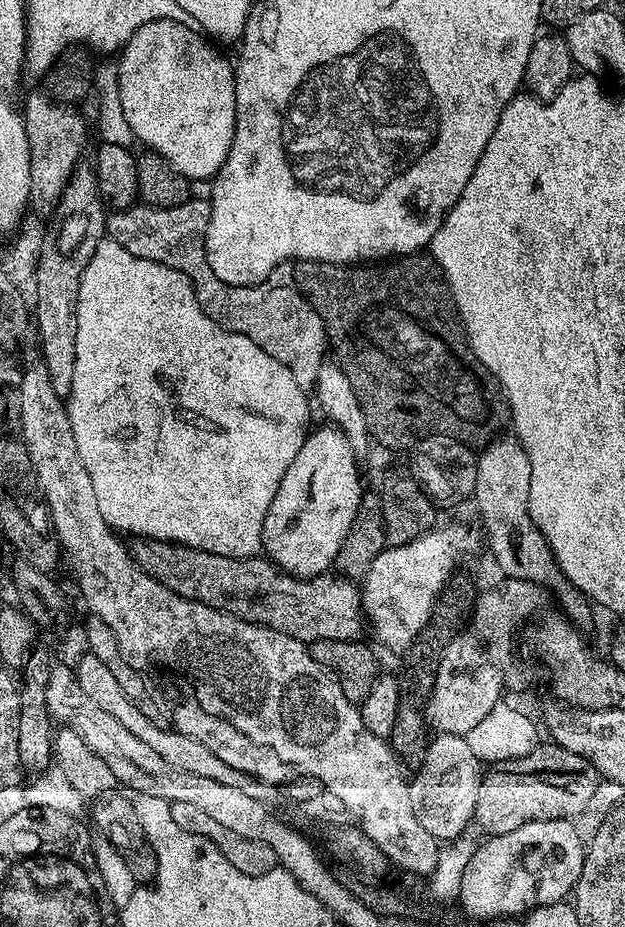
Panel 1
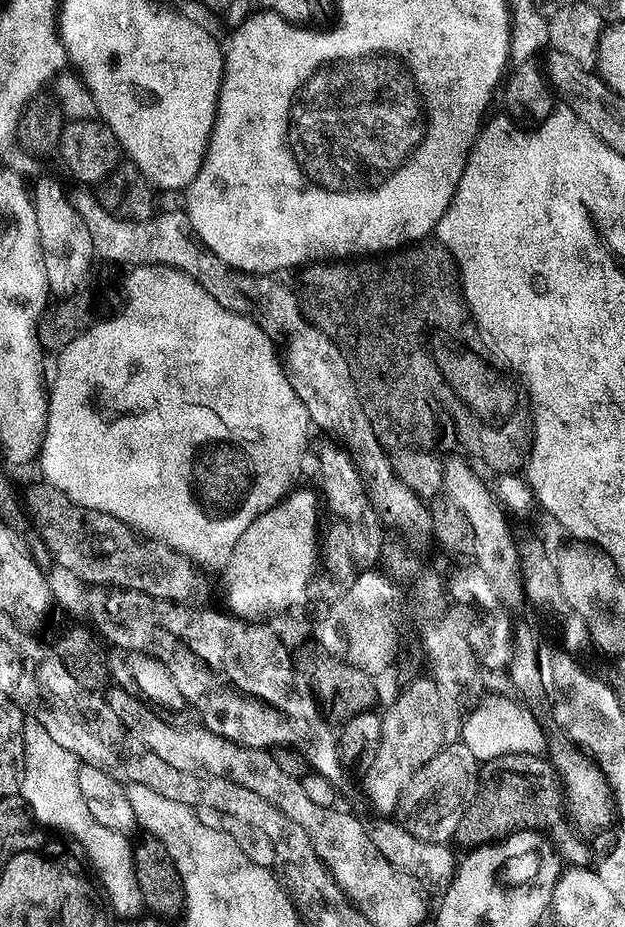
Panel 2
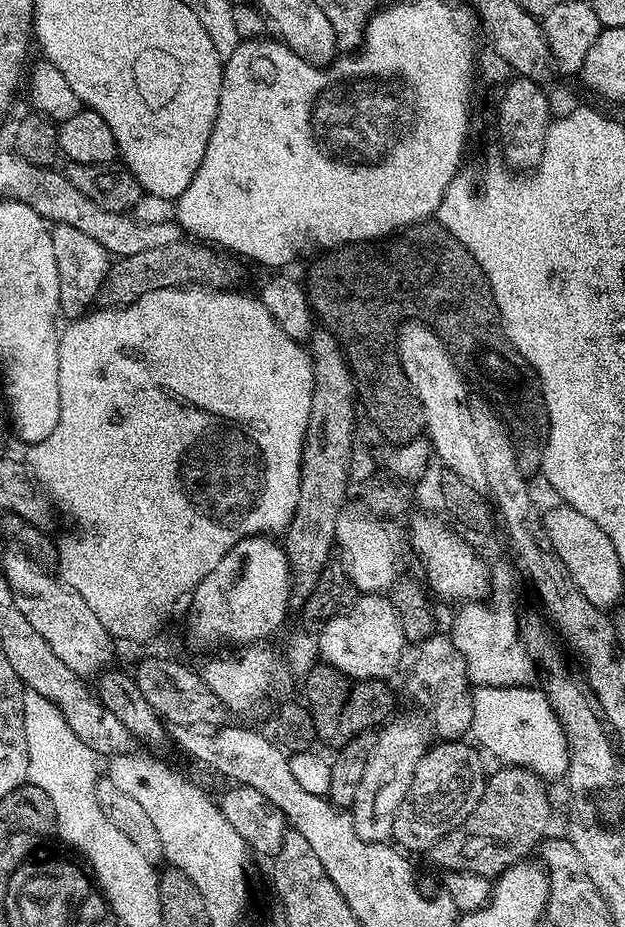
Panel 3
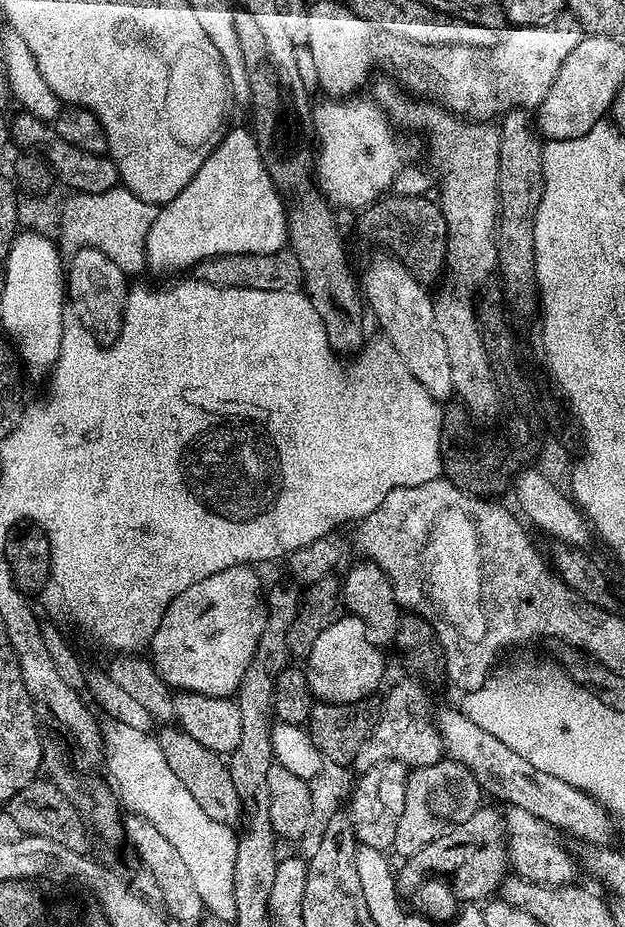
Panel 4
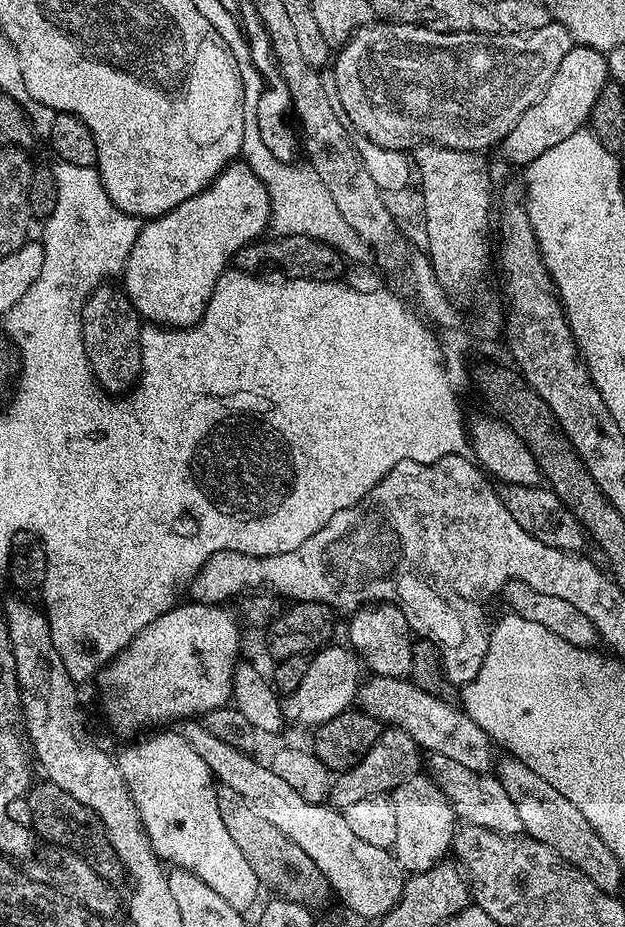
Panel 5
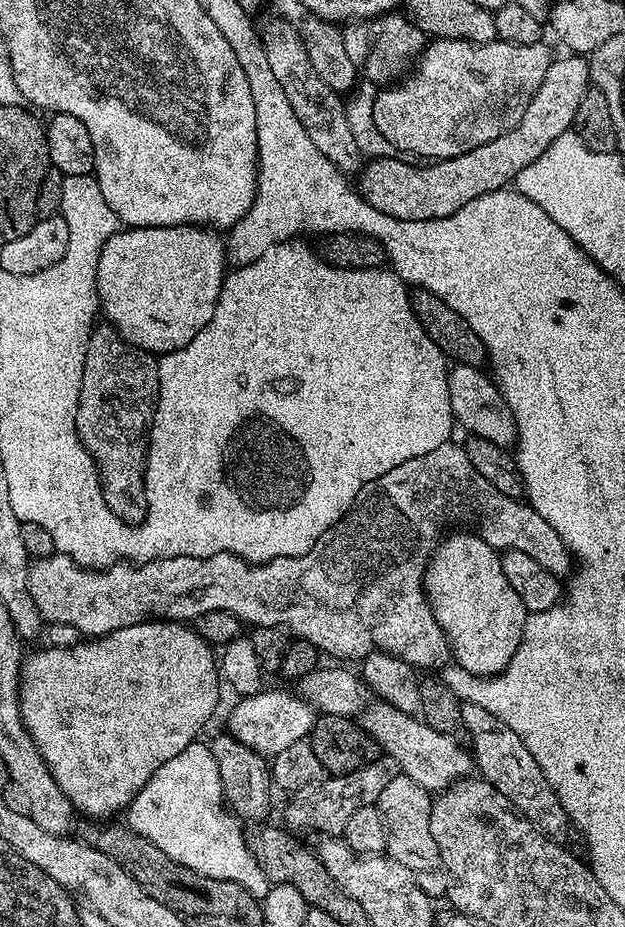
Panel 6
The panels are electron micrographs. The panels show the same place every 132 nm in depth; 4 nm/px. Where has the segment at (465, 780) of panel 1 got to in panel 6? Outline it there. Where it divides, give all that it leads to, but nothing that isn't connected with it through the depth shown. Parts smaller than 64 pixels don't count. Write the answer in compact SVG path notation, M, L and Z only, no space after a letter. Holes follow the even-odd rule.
M399 774L383 787L378 807L384 825L388 827L387 855L392 857L416 879L416 884L424 893L433 898L443 897L448 890L448 875L442 862L442 854L438 850L438 842L434 842L434 834L430 834L430 810L433 797L418 782L409 776Z

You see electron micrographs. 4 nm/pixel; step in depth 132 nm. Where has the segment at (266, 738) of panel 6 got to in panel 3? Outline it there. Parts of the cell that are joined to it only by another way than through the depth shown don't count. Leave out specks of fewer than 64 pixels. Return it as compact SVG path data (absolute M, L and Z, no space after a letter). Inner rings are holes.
M382 594L357 595L356 608L351 615L335 620L320 639L318 656L323 663L337 668L352 680L382 680L396 672L404 656L406 641L402 622L394 610L392 601L383 602Z

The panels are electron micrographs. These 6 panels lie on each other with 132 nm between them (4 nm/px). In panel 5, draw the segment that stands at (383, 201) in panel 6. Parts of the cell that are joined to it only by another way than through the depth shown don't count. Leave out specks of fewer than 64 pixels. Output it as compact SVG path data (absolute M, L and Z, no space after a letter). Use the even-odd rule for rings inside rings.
M573 46L570 54L562 58L550 86L546 86L546 94L542 94L542 98L538 98L538 102L534 102L522 118L518 118L514 130L510 130L510 134L500 141L499 155L509 165L527 166L534 162L534 158L546 154L550 146L558 146L558 142L577 135L591 121L594 102L598 102L598 94L602 94L609 82L607 55L593 48Z

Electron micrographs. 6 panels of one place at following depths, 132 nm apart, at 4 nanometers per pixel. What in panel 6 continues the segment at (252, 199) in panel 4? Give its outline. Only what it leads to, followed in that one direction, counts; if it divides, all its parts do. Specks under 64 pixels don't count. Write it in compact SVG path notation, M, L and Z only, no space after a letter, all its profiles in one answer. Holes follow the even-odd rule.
M179 224L169 228L129 227L127 230L116 232L106 242L106 246L102 246L102 254L98 258L97 294L99 296L99 307L104 308L103 319L120 333L127 344L132 344L144 352L163 354L178 350L182 346L186 346L186 342L190 342L194 338L194 334L198 334L198 330L202 330L206 326L206 322L210 322L210 318L214 318L214 306L218 302L218 294L222 290L222 282L226 275L224 260L226 264L226 244L221 233L216 230L209 231L204 226Z

